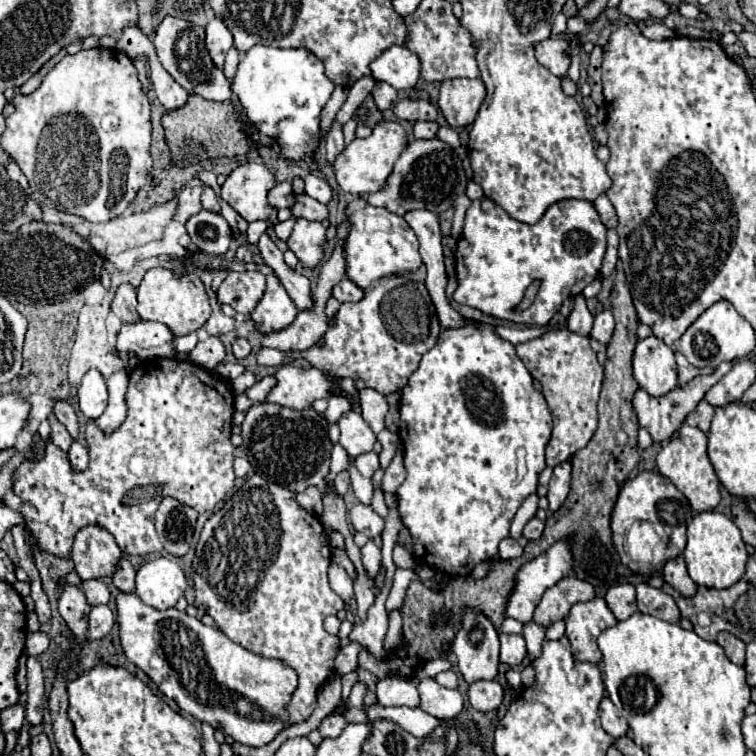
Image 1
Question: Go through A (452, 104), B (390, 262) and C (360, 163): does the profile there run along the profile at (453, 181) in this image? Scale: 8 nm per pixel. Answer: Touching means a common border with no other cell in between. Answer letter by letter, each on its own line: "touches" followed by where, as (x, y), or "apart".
A: apart
B: touches (383, 207)
C: touches (390, 172)

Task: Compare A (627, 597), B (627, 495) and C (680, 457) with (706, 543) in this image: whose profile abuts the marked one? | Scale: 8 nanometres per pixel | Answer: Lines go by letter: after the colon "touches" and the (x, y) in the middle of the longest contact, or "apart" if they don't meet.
A: apart
B: touches (686, 532)
C: touches (704, 511)

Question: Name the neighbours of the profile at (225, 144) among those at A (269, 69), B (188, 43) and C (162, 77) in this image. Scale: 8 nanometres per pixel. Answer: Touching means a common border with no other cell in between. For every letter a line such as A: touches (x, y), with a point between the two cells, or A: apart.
A: touches (240, 109)
B: touches (210, 99)
C: touches (179, 106)

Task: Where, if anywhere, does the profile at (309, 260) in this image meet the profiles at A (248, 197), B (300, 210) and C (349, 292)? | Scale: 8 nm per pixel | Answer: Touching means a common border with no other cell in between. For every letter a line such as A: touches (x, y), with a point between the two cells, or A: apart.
A: apart
B: touches (309, 219)
C: apart

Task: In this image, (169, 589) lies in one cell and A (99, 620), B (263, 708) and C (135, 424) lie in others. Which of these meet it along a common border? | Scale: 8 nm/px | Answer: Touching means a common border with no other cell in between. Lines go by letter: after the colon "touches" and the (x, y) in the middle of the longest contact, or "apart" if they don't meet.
A: apart
B: touches (151, 605)
C: touches (153, 555)

